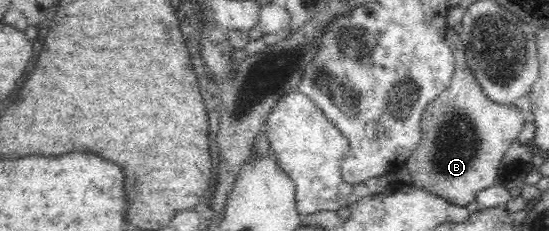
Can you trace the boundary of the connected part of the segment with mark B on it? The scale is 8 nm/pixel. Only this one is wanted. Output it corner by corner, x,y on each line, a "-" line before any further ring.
452,27
447,32
455,60
451,83
424,109
422,140
404,165
414,187
428,190
451,204
466,206
476,199
478,192
497,184
501,161
518,139
525,119
515,104
498,104
486,96
467,63
459,34

